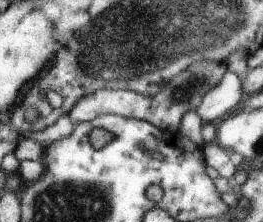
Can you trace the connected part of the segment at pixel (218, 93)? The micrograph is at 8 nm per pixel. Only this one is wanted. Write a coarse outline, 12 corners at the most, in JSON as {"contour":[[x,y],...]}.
{"contour":[[228,71],[197,108],[214,123],[241,100],[240,77]]}

